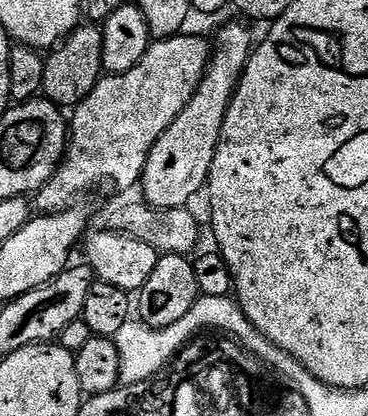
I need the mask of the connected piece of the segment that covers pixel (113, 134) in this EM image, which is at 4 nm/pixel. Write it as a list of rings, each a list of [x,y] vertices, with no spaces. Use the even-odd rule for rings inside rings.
[[[179,33],[170,39],[151,42],[144,57],[128,73],[107,74],[98,80],[96,89],[73,108],[68,123],[66,156],[51,177],[33,196],[39,212],[64,211],[81,195],[101,187],[119,187],[126,191],[139,186],[148,153],[156,141],[180,117],[202,84],[212,58],[209,38]],[[74,115],[74,119],[73,119]]]

